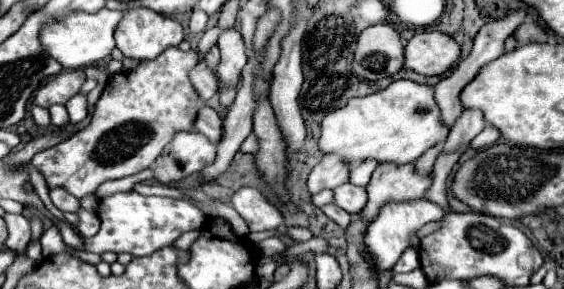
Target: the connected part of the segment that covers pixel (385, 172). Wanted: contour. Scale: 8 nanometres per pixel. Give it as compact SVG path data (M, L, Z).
M377 165L373 171L373 177L367 185L369 201L365 209L361 211L361 219L373 221L381 207L389 201L415 201L425 195L425 191L431 187L431 177L419 175L409 165Z

